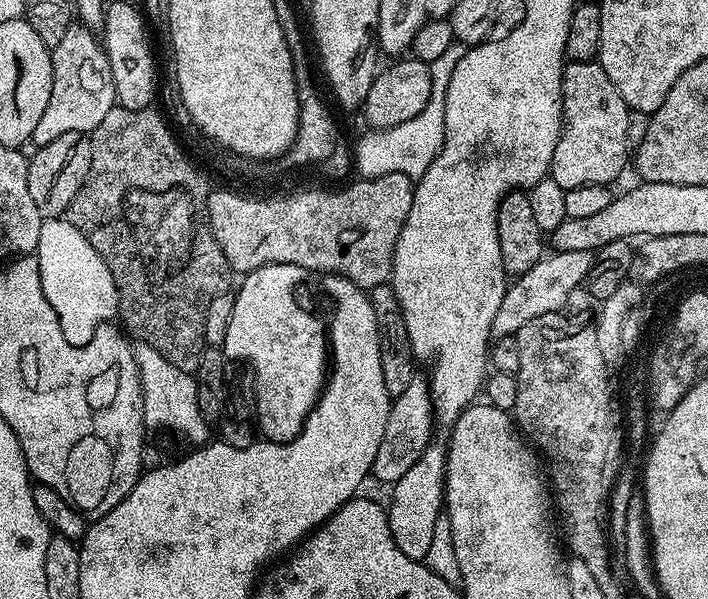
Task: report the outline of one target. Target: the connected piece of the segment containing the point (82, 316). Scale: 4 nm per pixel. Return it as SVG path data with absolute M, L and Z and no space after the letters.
M45 219L34 255L38 258L42 294L46 294L46 302L54 306L54 314L58 314L58 322L65 334L72 334L75 328L90 334L119 313L118 290L102 254L90 246L86 234L69 220Z

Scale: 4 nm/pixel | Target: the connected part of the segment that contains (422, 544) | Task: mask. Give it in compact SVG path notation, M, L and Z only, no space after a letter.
M434 438L420 455L420 460L414 462L414 466L410 466L410 470L406 470L406 474L402 474L402 478L398 478L396 484L391 485L392 505L389 503L386 508L390 522L390 534L394 534L394 542L398 542L398 550L402 550L402 554L406 554L406 558L414 558L423 562L426 554L430 554L430 542L434 538L434 522L438 522L442 509L445 507L444 478L447 458L448 450L445 441Z

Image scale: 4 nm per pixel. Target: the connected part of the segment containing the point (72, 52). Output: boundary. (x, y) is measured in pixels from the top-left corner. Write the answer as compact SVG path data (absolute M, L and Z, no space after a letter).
M73 22L70 30L66 30L65 36L58 41L58 46L54 46L50 51L50 102L46 102L46 110L31 138L31 143L36 148L46 146L46 142L54 142L54 138L62 138L62 134L91 134L98 122L102 122L102 118L106 118L106 114L110 114L110 110L117 107L110 58L101 37L93 29L86 24Z

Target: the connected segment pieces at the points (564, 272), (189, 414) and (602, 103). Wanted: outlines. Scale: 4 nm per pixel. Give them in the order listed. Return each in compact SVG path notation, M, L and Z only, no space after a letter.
M586 250L553 251L551 254L545 254L534 266L530 266L526 274L515 277L505 287L502 306L498 306L498 314L494 314L493 337L515 337L516 332L526 326L526 322L542 318L542 314L550 314L562 308L572 291L587 281L593 259L593 253Z
M139 342L132 344L132 353L136 359L136 365L140 371L140 389L142 390L142 410L144 411L145 429L169 428L180 436L189 440L189 445L203 446L209 443L209 421L205 420L202 410L198 410L198 390L196 378L193 373L178 370L154 346Z
M574 60L564 65L562 78L562 123L550 178L565 190L574 186L611 185L630 164L627 102L606 78L606 70L596 60Z

